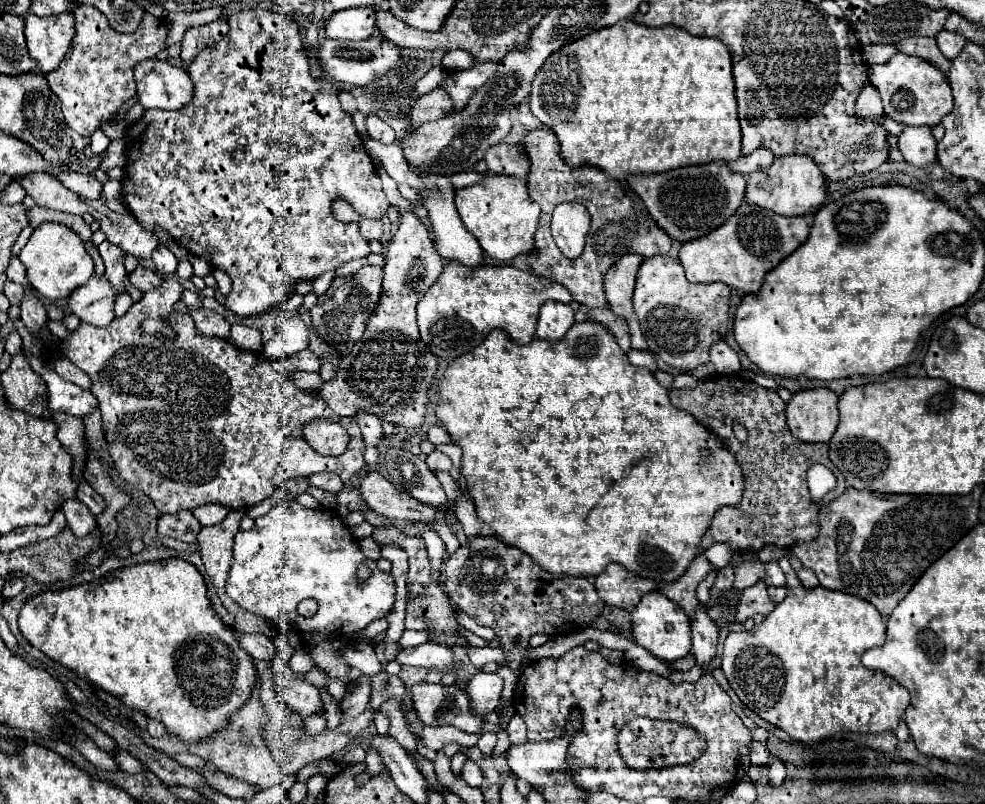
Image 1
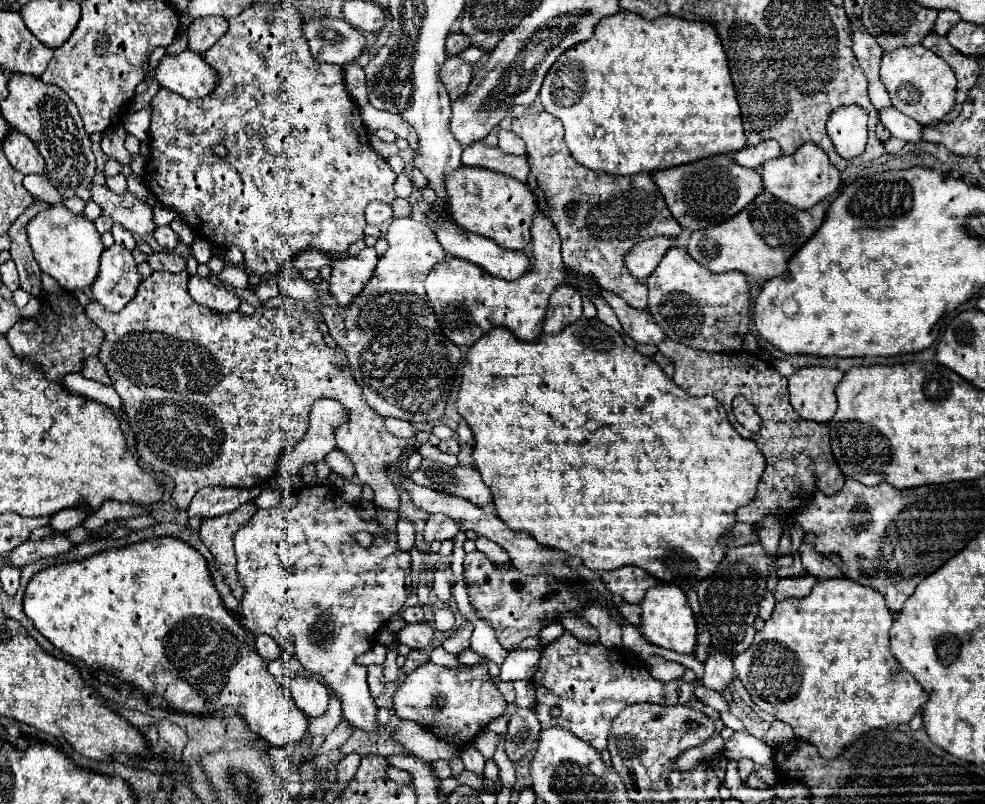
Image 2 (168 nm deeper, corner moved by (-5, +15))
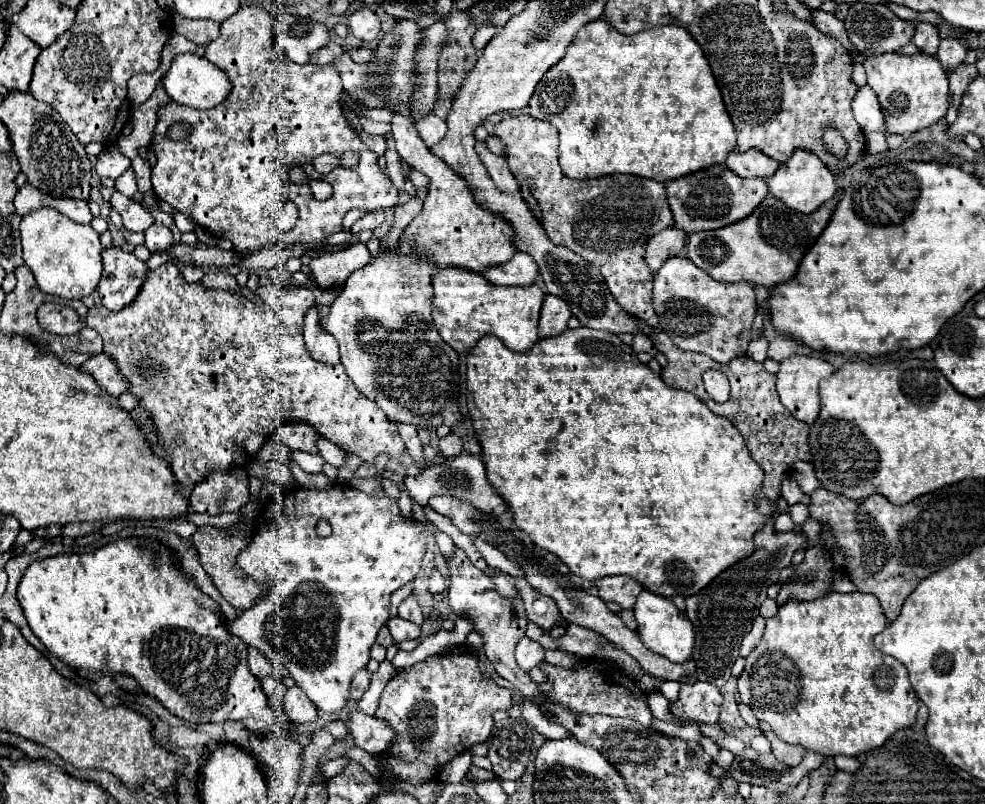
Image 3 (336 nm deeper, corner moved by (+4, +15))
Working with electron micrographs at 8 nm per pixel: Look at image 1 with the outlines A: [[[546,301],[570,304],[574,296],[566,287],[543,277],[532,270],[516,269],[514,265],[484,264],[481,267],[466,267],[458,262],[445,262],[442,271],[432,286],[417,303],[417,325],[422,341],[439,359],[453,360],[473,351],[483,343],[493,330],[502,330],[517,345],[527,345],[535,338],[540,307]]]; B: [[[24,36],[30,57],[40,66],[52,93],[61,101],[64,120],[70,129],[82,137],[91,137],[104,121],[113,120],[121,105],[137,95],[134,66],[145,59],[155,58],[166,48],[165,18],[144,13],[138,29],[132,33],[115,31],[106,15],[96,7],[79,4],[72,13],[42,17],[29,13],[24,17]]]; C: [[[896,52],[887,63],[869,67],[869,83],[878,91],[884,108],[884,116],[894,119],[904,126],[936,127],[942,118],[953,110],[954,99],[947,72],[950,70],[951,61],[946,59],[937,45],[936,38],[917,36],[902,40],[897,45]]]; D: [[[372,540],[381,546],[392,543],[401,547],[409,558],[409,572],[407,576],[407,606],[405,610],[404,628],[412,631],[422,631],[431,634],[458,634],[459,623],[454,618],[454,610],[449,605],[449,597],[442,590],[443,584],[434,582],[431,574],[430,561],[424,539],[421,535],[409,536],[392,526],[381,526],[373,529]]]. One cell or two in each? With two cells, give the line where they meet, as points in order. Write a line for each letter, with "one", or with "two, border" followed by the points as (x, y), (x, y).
A: one
B: two, border (73, 13), (74, 33), (69, 49), (59, 64), (52, 71), (44, 74)
C: two, border (899, 52), (920, 56), (946, 74)
D: one

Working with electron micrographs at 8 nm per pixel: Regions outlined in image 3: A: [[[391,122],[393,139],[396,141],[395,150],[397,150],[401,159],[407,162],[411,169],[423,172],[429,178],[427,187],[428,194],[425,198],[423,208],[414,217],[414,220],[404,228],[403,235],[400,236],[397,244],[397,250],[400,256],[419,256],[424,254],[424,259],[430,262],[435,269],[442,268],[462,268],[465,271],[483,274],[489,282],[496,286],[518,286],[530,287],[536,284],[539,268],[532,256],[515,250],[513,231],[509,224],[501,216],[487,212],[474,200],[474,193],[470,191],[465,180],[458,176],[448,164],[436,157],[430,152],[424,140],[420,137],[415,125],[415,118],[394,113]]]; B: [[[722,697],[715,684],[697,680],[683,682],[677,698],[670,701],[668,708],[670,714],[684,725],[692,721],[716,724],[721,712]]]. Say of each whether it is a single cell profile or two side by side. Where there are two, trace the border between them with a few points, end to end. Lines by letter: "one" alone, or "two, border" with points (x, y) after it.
A: two, border (517, 251), (503, 264), (490, 266), (483, 273)
B: one

